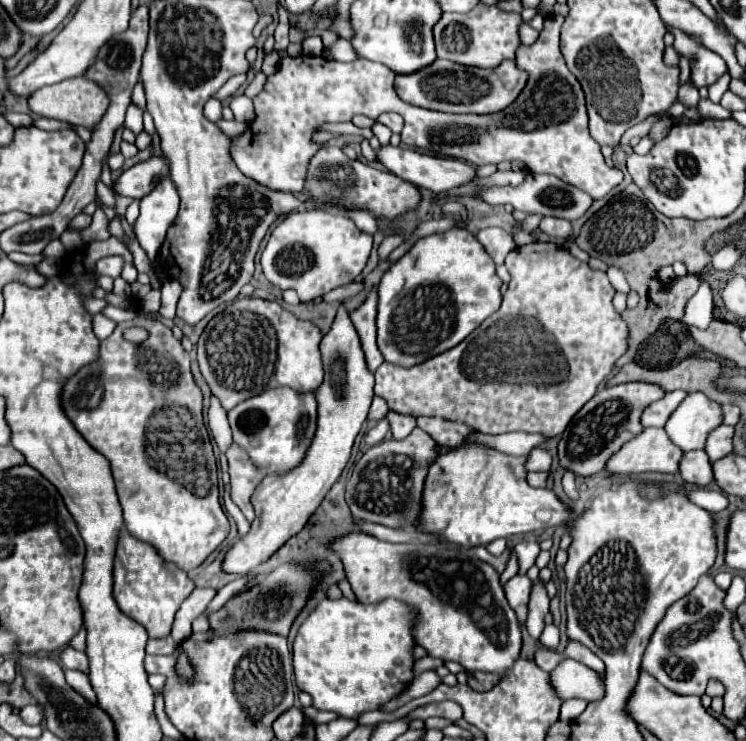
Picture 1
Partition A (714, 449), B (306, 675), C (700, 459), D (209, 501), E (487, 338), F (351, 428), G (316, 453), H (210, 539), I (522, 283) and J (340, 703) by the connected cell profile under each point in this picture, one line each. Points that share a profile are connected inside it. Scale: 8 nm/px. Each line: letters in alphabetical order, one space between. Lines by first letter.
A
B J
C
D H
E I
F G

